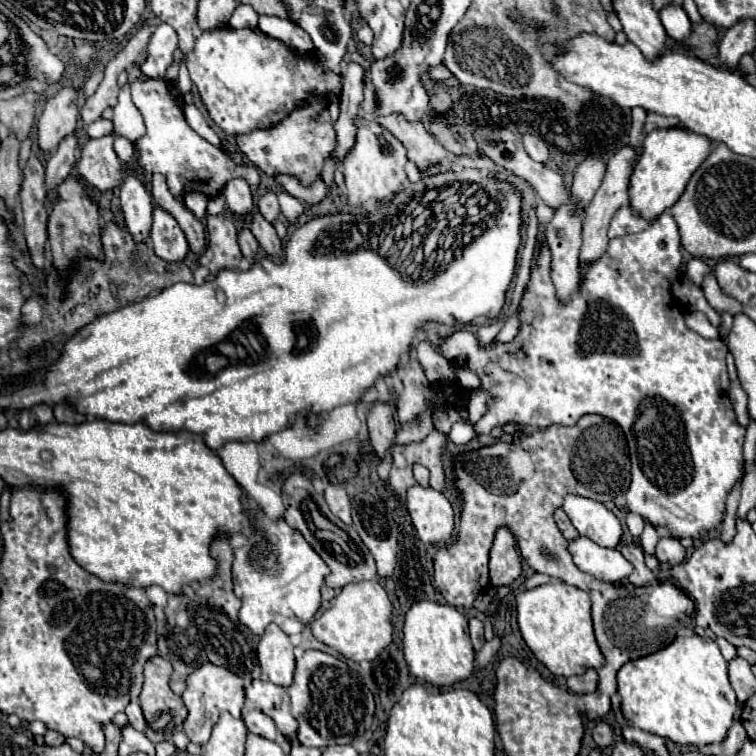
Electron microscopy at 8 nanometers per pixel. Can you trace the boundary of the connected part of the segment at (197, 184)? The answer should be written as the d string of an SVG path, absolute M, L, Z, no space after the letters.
M148 79L132 83L132 101L140 109L146 123L146 135L136 141L136 149L140 153L138 159L140 167L146 173L162 173L168 181L170 191L180 201L184 201L184 195L190 191L200 191L206 193L208 197L216 197L226 185L226 181L234 177L246 179L250 189L256 191L260 183L256 167L250 167L248 163L236 165L226 151L214 147L198 133L194 133L184 119L184 111L178 99L170 93L170 87L172 85L164 79Z

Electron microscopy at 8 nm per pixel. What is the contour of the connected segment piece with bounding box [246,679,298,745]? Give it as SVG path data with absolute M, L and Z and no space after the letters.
M252 681L250 687L246 687L246 697L268 717L274 719L278 731L286 739L286 743L292 745L292 739L296 737L298 723L290 713L290 699L284 687L278 687L270 681Z

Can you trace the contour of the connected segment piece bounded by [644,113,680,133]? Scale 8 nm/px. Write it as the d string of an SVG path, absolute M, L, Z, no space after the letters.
M650 113L646 119L646 125L644 125L644 131L648 133L654 127L666 127L668 129L668 127L678 127L678 125L680 125L680 121L674 121L674 117L660 117L660 115Z

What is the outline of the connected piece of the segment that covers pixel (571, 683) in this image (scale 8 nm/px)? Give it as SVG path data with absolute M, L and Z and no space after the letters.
M588 669L584 675L576 675L568 679L568 689L578 695L592 693L596 691L596 687L598 687L598 673L594 669Z

